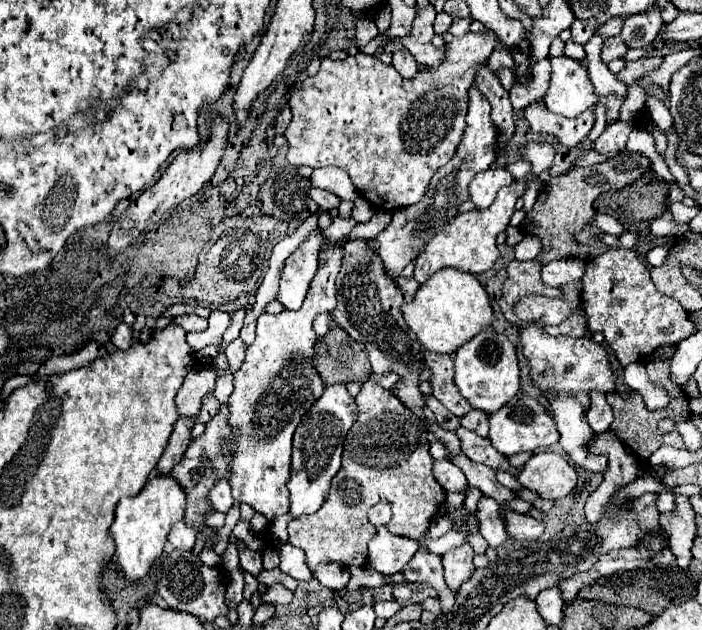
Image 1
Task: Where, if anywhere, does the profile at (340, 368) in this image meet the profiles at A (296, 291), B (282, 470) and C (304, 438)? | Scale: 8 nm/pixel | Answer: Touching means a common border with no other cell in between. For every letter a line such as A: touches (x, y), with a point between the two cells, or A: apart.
A: apart
B: touches (315, 366)
C: touches (336, 383)

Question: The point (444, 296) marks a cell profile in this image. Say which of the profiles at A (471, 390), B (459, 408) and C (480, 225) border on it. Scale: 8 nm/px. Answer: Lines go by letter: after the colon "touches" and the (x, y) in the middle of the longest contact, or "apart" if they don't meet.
A: touches (470, 339)
B: touches (438, 353)
C: touches (449, 267)

